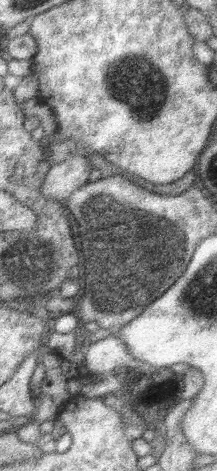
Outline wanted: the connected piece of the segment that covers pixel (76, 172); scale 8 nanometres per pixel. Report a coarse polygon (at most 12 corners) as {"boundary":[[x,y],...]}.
{"boundary":[[80,154],[56,164],[42,196],[68,202],[88,184],[90,158]]}

